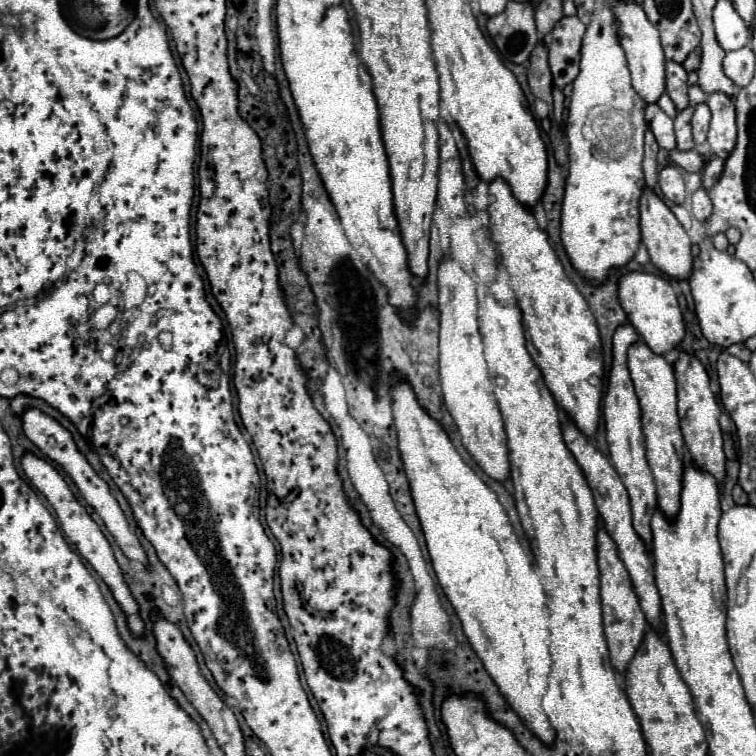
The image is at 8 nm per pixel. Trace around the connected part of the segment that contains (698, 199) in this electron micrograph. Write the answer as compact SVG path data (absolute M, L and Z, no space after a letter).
M699 189L693 193L693 213L695 217L705 223L705 219L711 215L713 211L713 205L711 205L711 199L707 197L707 191L705 189Z

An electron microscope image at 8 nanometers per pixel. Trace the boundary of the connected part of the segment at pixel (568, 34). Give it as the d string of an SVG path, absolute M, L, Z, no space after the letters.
M563 17L551 31L553 41L549 47L549 69L553 83L559 89L573 83L579 73L579 49L585 29L585 23L581 23L577 17Z

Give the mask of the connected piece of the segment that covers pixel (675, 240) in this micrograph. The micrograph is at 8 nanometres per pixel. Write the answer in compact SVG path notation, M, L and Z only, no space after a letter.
M647 187L641 195L641 233L643 233L643 243L651 255L651 261L661 273L679 281L689 279L691 265L693 265L691 239L681 227L681 223L677 221L677 217L671 213L671 209Z

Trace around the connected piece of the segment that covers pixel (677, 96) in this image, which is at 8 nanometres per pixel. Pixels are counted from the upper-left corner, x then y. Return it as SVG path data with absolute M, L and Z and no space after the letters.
M667 61L667 93L679 111L689 105L687 89L687 71L675 61Z

